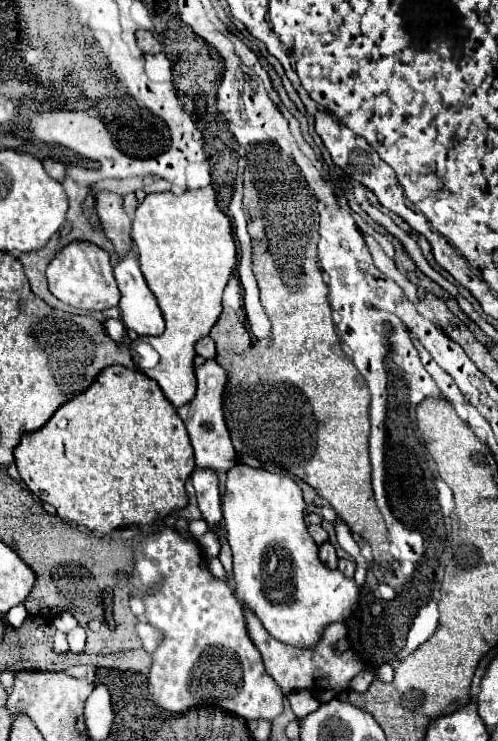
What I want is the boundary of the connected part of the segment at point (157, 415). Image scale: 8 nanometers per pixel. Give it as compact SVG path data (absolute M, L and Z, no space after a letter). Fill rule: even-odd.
M123 365L101 371L95 383L79 397L61 405L47 425L23 435L15 449L15 465L27 487L41 501L53 505L63 521L103 535L129 525L145 525L183 509L187 505L185 481L195 469L193 449L175 407L153 379Z

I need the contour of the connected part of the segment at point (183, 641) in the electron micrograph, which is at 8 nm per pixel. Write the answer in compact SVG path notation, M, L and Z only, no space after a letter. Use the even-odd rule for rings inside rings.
M163 529L157 535L145 537L135 549L135 571L143 585L161 583L157 593L143 603L147 607L147 621L165 633L163 643L153 653L153 667L149 671L149 693L157 705L171 713L183 713L189 707L221 707L247 721L275 719L283 711L283 693L279 685L267 675L259 651L253 647L247 631L241 605L225 583L205 571L205 557L193 539L183 539L173 529Z

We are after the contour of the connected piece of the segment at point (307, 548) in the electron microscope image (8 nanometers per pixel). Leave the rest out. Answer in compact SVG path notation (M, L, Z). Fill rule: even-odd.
M235 465L227 471L227 483L223 493L223 527L227 531L227 541L233 551L233 579L235 593L245 601L255 615L261 619L263 627L279 641L293 647L313 647L325 625L331 621L343 621L353 615L357 603L357 587L353 579L347 579L339 571L327 569L317 555L317 545L313 543L305 523L303 511L315 512L334 523L338 518L331 508L309 505L303 501L301 487L293 479L282 473L271 473L267 469L253 469L249 465Z

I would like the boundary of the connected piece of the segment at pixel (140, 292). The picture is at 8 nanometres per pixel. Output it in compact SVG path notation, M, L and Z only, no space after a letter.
M135 251L119 261L119 265L115 267L115 279L121 291L119 309L125 327L133 329L133 323L163 323L155 295L149 291L141 269L137 267Z

